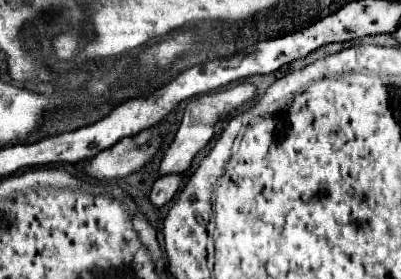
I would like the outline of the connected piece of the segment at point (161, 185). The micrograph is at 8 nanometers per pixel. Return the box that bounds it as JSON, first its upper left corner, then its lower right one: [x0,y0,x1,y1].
[151,173,183,207]

